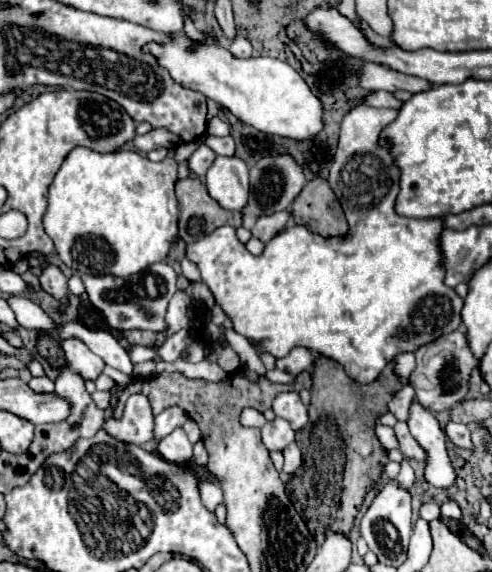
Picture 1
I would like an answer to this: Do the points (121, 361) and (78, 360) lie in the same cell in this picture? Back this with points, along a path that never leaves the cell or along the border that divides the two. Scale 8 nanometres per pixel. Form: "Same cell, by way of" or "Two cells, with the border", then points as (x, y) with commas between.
Two cells, with the border (59, 340), (70, 337), (83, 340), (97, 356), (100, 356), (105, 361), (106, 367)

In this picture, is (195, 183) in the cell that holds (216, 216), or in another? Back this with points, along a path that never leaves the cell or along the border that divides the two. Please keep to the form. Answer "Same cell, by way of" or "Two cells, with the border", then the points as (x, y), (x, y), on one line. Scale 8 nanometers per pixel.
Same cell, by way of (198, 201)

